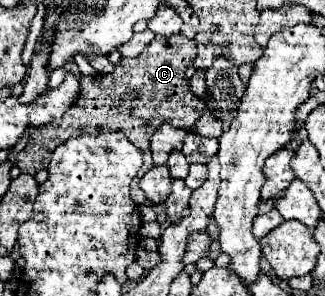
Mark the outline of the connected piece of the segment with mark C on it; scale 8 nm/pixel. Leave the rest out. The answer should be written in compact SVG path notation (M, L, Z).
M183 34L175 36L155 36L145 52L137 58L123 58L113 74L99 74L99 76L83 76L83 92L77 98L75 106L63 114L61 124L49 122L47 126L39 126L39 130L33 130L27 146L17 154L17 166L25 174L37 174L43 170L53 150L63 144L67 138L81 136L81 134L103 134L103 132L123 132L135 146L145 154L145 164L137 173L131 184L131 198L137 206L145 204L147 198L143 190L139 188L139 180L153 168L151 152L149 152L149 140L151 134L163 124L171 124L183 130L191 130L195 122L203 116L205 102L191 94L189 80L185 78L185 70L193 64L197 54L195 42L185 38Z

